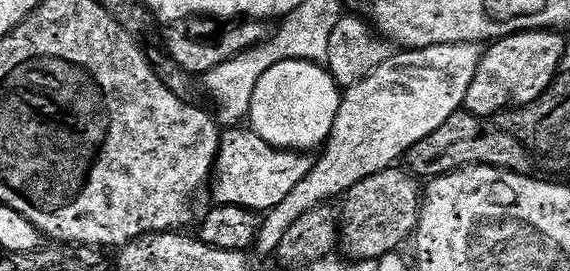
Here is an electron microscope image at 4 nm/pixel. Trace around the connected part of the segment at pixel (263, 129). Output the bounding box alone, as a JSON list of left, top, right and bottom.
[247,58,334,153]

